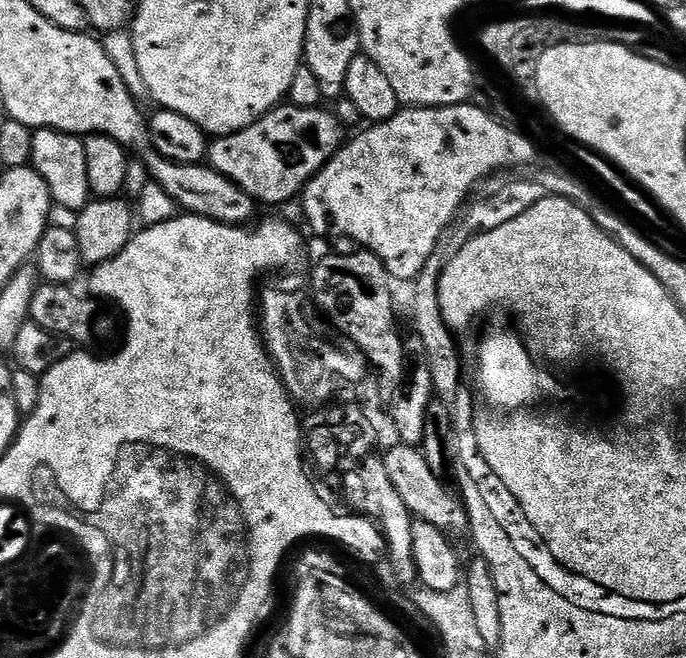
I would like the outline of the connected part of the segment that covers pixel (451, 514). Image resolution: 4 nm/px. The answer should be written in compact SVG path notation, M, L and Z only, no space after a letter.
M401 442L395 445L387 453L383 453L382 460L392 485L400 494L411 515L423 523L434 525L447 535L467 537L471 528L463 503L453 493L448 492L444 484L438 482L438 478L434 477L434 472L427 465L423 451L419 447Z

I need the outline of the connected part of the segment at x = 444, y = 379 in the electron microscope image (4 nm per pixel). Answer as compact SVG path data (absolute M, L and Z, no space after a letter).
M518 180L504 185L496 191L490 200L482 200L471 204L465 212L452 225L443 232L434 248L434 253L427 259L426 266L417 276L414 287L414 328L420 338L424 354L426 356L426 368L431 373L432 389L435 397L449 406L454 406L460 394L460 376L462 368L456 350L455 335L449 330L448 324L442 318L441 304L438 302L437 284L444 273L445 266L457 257L458 251L463 246L471 243L477 234L486 234L491 229L505 225L506 222L516 221L519 214L524 213L530 206L541 201L542 198L550 194L547 183L536 182L534 180Z

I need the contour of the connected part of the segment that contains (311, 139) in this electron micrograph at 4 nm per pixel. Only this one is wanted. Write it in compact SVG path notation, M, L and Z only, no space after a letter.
M287 104L273 108L258 122L246 126L240 132L213 139L208 149L206 160L210 167L215 172L222 173L228 180L234 181L246 195L261 205L284 204L295 196L297 199L308 181L328 165L332 155L342 146L340 124L330 113L323 112L320 108L299 108L296 104Z

